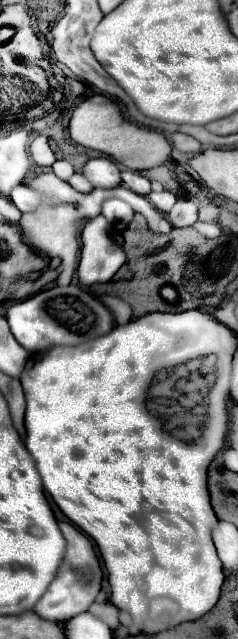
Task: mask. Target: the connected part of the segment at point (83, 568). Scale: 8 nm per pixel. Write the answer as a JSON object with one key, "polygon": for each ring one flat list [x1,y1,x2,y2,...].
{"polygon":[[59,522,59,528,67,540,67,554,57,570,57,576,55,580,51,582,49,586,49,592,45,592,39,602,35,604,35,612,39,616,43,616,45,620,55,620,55,622,67,622,69,618,85,612,95,596,99,594,101,590,101,580,103,580,103,570,101,570,101,564,97,560,97,554,93,550,93,544,89,542,89,538,77,530,73,524,69,522]]}

